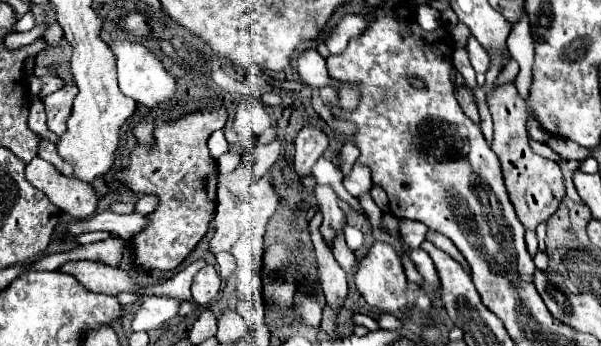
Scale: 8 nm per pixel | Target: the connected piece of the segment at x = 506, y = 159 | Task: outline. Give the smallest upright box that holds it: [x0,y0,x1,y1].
[487,85,565,229]

